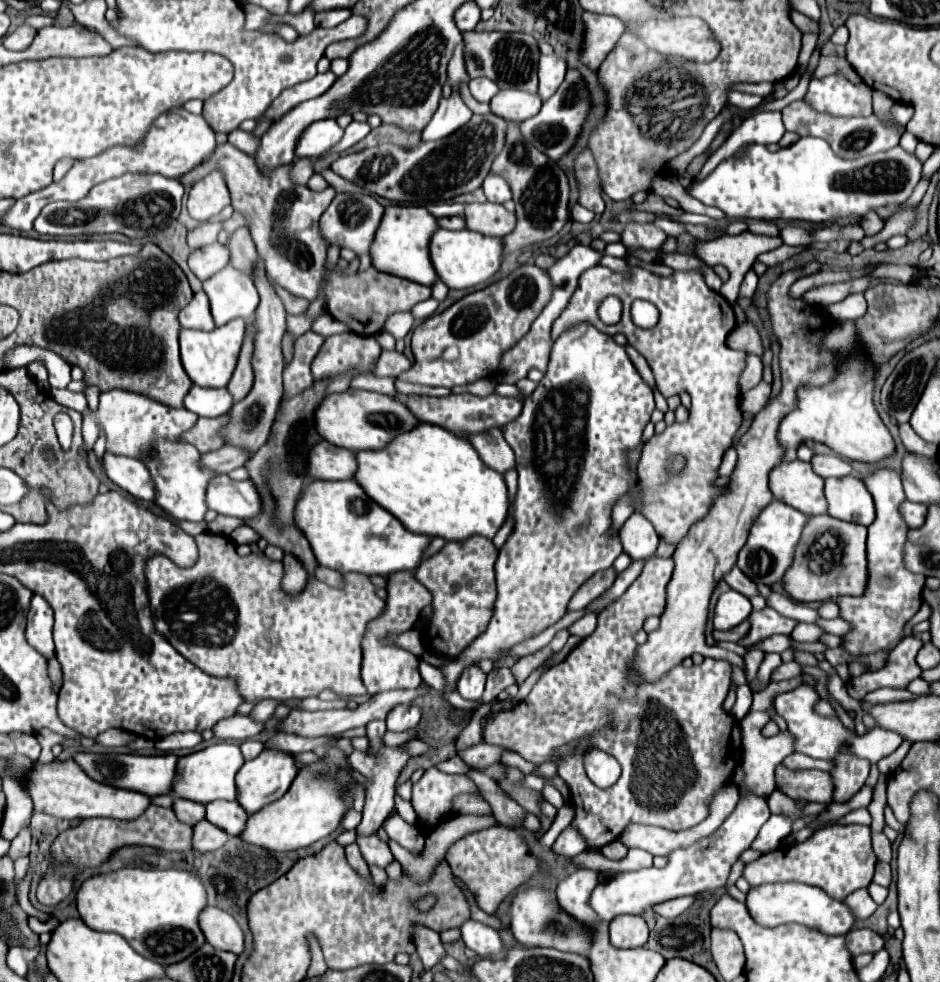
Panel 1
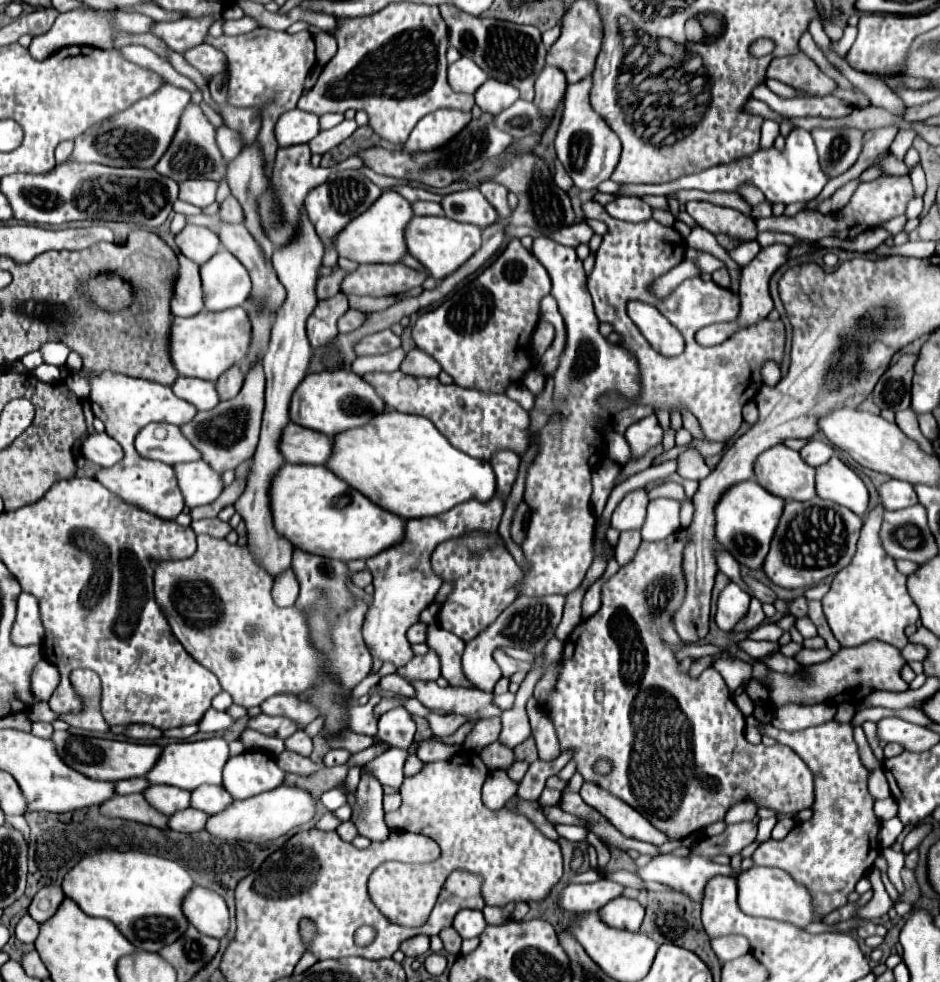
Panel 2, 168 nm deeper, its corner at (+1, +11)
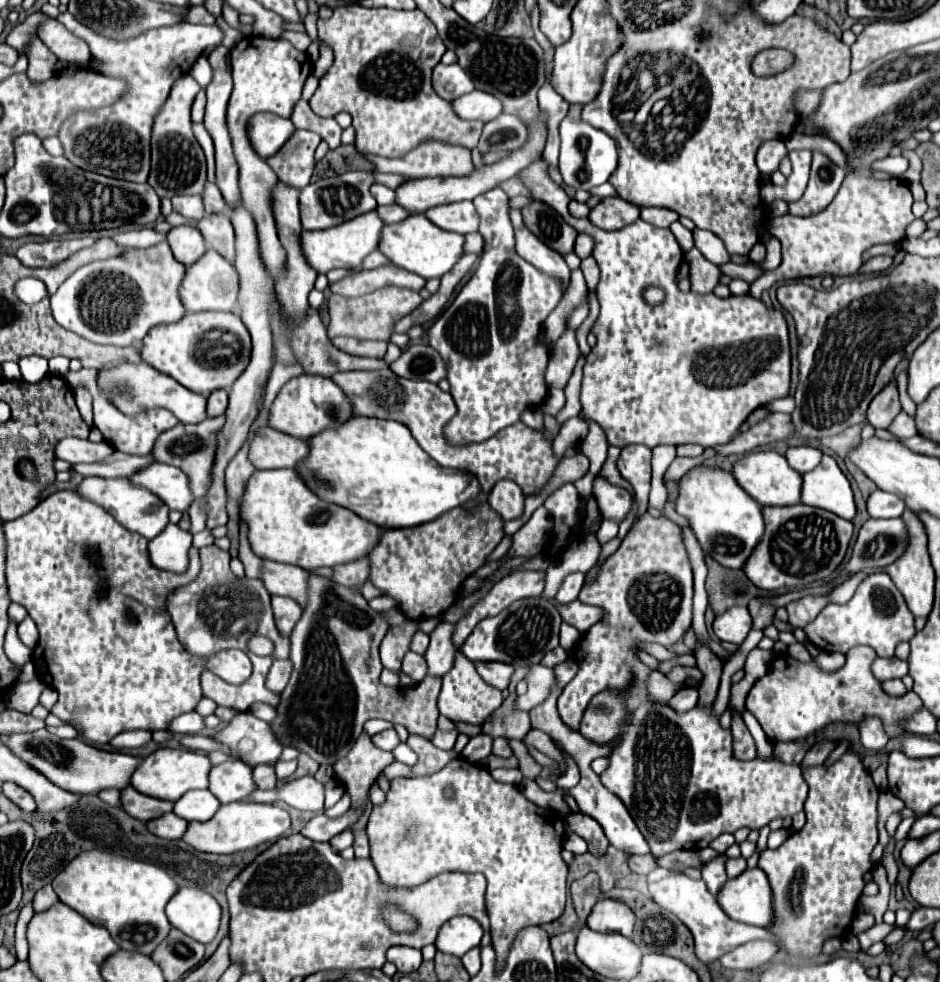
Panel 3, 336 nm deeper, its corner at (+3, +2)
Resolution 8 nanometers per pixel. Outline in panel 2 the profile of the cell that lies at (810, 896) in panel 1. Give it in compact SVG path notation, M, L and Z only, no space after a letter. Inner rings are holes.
M751 867L747 871L741 871L737 877L737 901L739 909L743 913L753 915L753 917L767 917L767 919L777 919L777 921L787 921L793 923L795 927L805 927L813 921L813 905L811 905L811 895L807 889L799 883L795 883L785 871L775 869L775 867Z

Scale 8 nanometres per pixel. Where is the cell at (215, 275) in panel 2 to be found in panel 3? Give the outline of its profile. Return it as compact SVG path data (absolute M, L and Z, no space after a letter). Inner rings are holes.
M207 250L199 262L187 268L185 282L181 284L181 300L185 302L187 312L205 312L205 310L217 310L217 312L231 312L235 308L239 294L239 274L235 266L221 258L215 250Z

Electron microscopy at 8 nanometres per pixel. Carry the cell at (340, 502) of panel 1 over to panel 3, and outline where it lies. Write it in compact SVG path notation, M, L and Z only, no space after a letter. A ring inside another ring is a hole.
M257 470L247 482L241 514L249 524L251 548L259 558L293 564L303 570L365 558L381 540L377 524L317 498L297 470Z

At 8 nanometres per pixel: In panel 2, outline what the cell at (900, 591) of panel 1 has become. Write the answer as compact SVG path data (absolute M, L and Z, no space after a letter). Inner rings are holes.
M881 505L867 515L851 565L843 567L835 575L831 591L823 597L825 619L841 647L855 647L869 639L879 639L889 645L895 645L897 649L903 649L907 645L905 627L913 625L919 619L919 609L905 587L907 575L897 571L895 561L883 551L879 543L881 515Z

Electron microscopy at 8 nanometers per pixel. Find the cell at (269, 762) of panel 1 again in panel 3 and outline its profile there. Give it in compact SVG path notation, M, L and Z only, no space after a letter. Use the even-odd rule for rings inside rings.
M229 758L227 762L211 770L209 790L221 804L245 800L257 790L257 784L253 780L253 768L241 760Z

